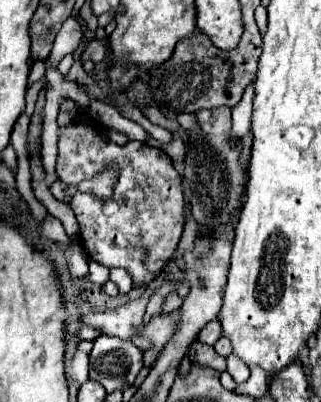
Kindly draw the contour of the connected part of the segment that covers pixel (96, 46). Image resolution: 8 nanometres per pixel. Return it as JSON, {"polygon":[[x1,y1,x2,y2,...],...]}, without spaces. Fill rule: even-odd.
{"polygon":[[93,40,87,48,85,48,85,52,81,54,81,60,83,62,87,62,87,60,91,60,91,62,101,62,101,60,105,60,105,56,107,56,107,46,105,46,105,42,101,42,101,40]]}

